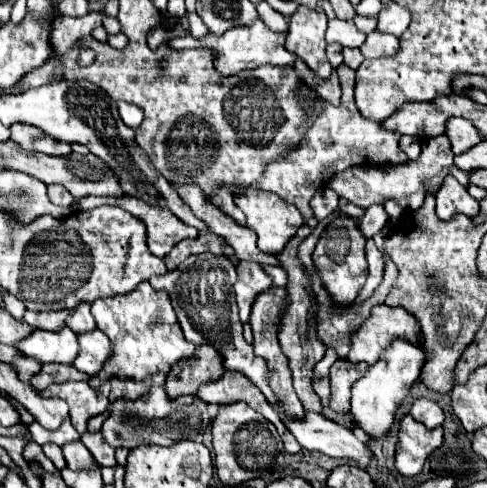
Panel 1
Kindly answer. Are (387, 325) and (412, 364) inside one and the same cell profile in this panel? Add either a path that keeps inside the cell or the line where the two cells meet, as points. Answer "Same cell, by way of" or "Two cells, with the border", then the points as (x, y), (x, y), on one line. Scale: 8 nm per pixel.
Two cells, with the border (369, 365), (374, 365), (378, 362), (381, 355), (399, 339), (406, 339), (408, 342), (413, 343), (413, 345), (422, 346)

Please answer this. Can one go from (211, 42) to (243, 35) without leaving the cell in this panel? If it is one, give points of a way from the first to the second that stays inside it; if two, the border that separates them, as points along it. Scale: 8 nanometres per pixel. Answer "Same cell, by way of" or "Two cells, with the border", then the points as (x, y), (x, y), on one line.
Same cell, by way of (227, 42)

